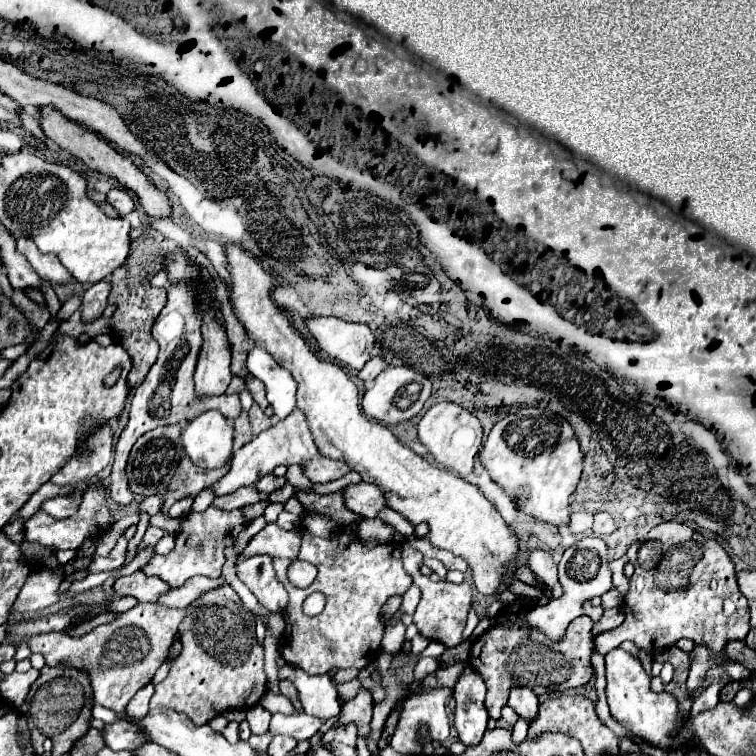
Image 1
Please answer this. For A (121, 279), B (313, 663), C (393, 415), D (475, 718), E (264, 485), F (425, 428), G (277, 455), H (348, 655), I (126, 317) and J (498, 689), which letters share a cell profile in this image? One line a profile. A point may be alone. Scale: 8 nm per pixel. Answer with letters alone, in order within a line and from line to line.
A I
B H
C
D
E
F
G
J

